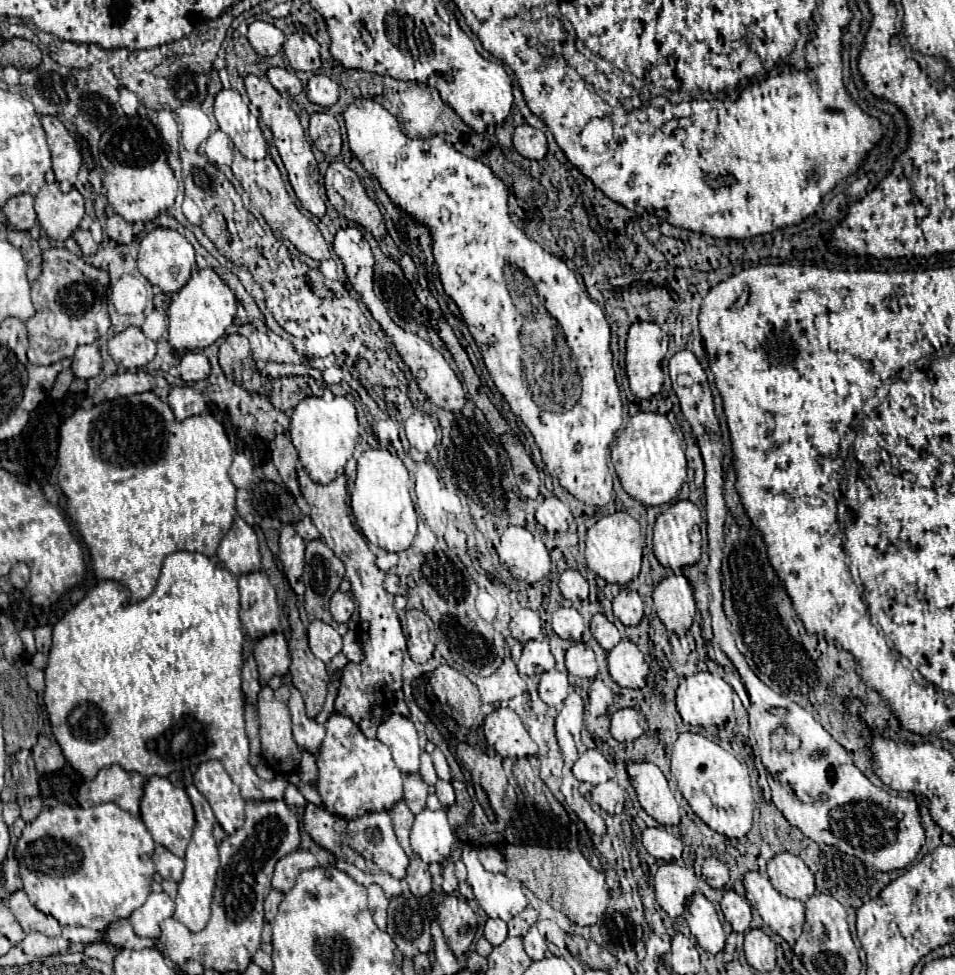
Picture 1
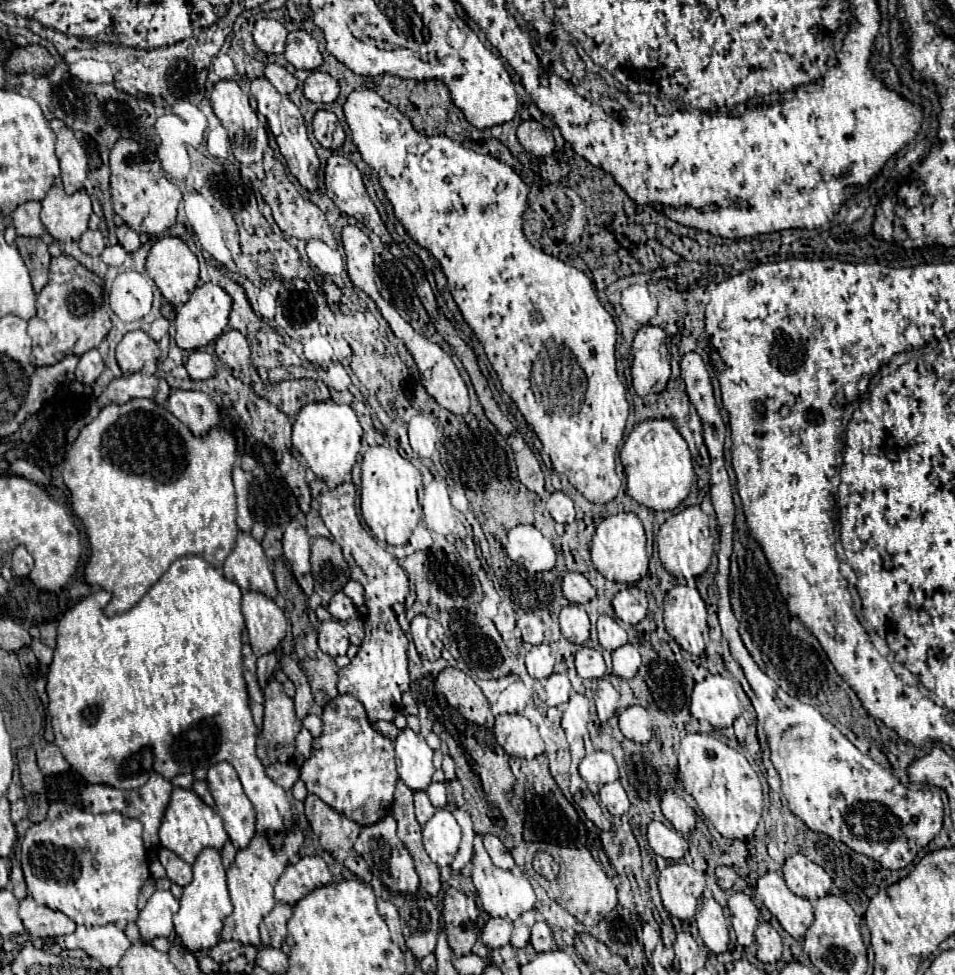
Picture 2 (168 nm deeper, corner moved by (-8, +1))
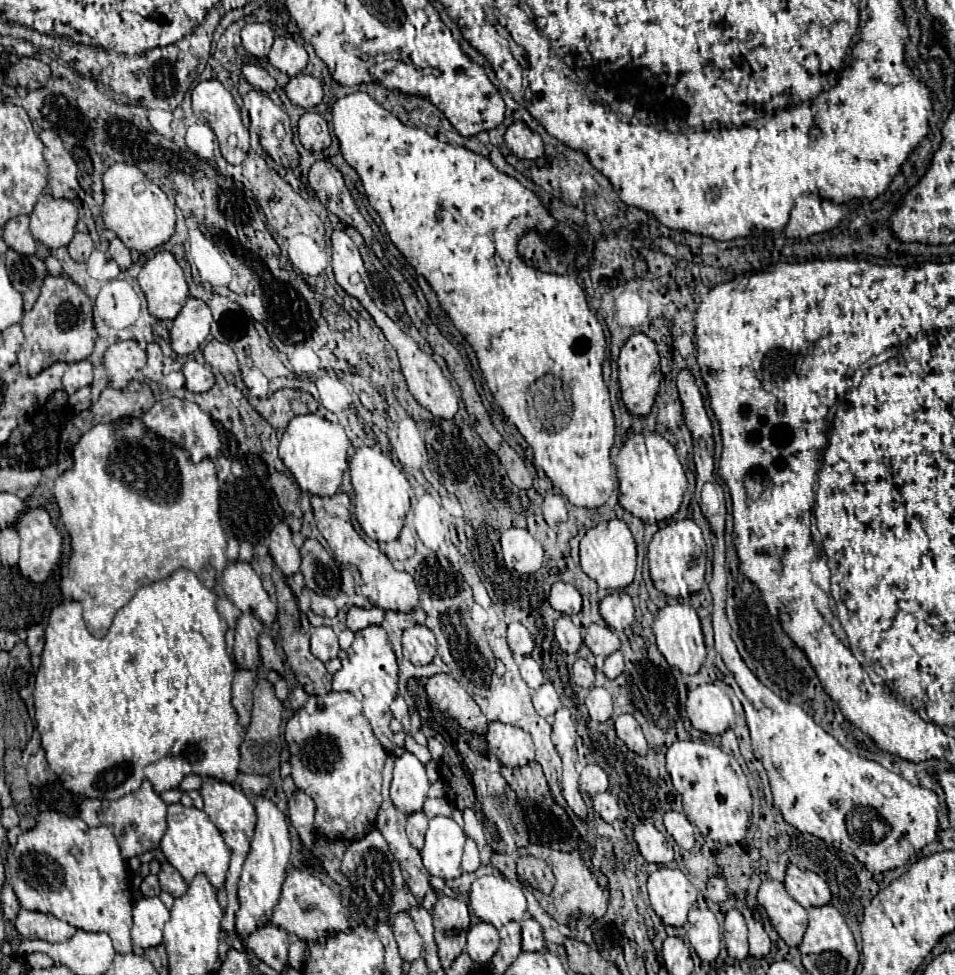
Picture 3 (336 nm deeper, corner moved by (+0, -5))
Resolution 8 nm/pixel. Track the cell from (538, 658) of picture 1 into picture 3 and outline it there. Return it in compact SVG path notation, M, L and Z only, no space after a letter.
M531 656L519 658L517 662L519 662L521 678L527 682L527 686L529 688L539 688L543 684L543 670L541 670L541 666Z

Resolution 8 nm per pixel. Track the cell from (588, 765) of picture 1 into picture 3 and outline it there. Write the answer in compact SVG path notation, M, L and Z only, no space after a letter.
M589 764L589 766L585 766L583 772L581 772L579 786L581 786L587 794L591 794L591 796L595 796L595 794L599 794L599 792L605 792L605 790L607 790L607 774L605 774L603 768L599 768L597 764Z

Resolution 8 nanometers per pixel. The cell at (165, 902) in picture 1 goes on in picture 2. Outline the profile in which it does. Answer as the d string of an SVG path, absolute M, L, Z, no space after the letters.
M155 890L137 918L141 938L145 940L153 940L157 936L169 938L173 932L173 914L177 910L179 900L169 890Z

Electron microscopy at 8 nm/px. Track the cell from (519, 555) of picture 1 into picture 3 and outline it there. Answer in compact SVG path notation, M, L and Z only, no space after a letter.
M509 528L501 534L503 560L519 574L533 574L543 564L543 546L523 528Z

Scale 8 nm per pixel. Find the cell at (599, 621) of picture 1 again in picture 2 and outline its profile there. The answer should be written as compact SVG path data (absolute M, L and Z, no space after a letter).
M601 616L597 620L597 634L599 634L599 642L605 650L613 652L615 648L623 646L627 642L627 632L625 628L611 616Z

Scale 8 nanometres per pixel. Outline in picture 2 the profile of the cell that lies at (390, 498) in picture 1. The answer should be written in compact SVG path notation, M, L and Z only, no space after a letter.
M373 446L361 462L361 514L373 536L385 544L401 546L409 542L411 532L421 522L421 506L417 502L417 488L421 486L421 472L405 460L395 448Z

